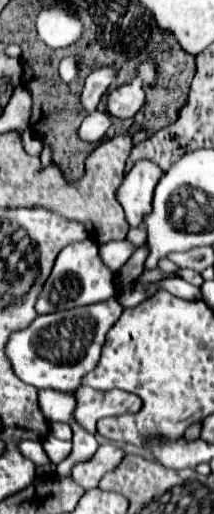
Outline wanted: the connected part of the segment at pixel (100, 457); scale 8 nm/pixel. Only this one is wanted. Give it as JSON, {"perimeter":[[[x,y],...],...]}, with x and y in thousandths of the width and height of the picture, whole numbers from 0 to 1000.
{"perimeter":[[[477,864],[449,877],[449,883],[393,899],[364,903],[364,911],[346,911],[336,918],[336,934],[355,942],[374,942],[393,953],[458,946],[458,938],[477,934],[477,926],[495,918],[514,918],[523,911],[542,911],[561,903],[561,895],[579,891],[579,879],[523,864]]]}

